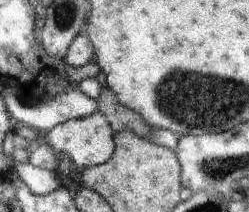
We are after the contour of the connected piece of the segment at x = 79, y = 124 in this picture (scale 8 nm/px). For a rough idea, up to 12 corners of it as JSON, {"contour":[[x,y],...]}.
{"contour":[[99,111],[43,133],[78,169],[106,163],[114,131]]}

